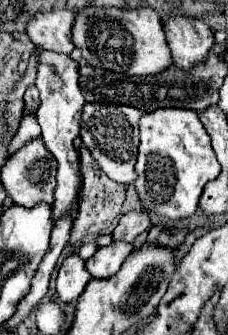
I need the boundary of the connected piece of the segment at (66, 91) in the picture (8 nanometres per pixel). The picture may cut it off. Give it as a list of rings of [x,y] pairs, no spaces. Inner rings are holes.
[[[41,52],[39,58],[39,72],[35,86],[41,92],[41,104],[37,110],[37,120],[41,126],[41,138],[45,142],[45,148],[55,156],[59,162],[57,168],[57,188],[55,188],[55,202],[53,202],[53,224],[61,216],[67,216],[73,212],[81,198],[83,188],[83,176],[79,172],[79,152],[75,150],[75,138],[79,136],[81,128],[81,108],[85,106],[85,98],[79,88],[79,62],[73,60],[69,54],[59,52]]]

